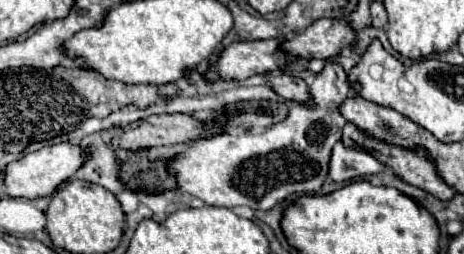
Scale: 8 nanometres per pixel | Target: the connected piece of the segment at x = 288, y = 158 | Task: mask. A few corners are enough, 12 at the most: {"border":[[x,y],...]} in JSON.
{"border":[[327,63],[285,121],[167,159],[215,207],[273,209],[329,181],[347,123]]}

